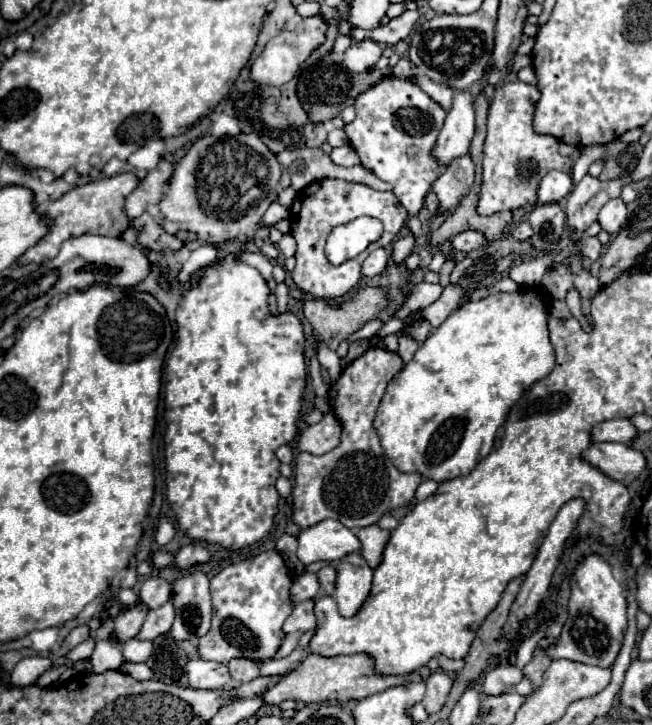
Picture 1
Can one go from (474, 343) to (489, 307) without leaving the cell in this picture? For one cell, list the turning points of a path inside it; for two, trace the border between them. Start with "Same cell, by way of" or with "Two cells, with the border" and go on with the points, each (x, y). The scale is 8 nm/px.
Same cell, by way of (494, 328)

